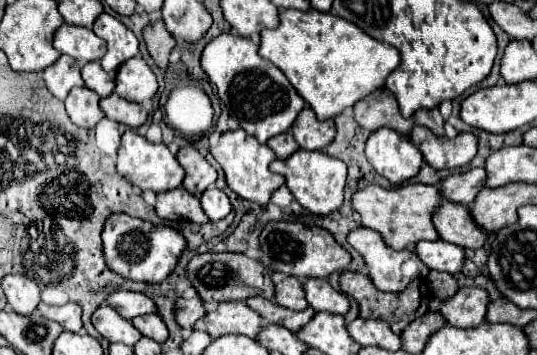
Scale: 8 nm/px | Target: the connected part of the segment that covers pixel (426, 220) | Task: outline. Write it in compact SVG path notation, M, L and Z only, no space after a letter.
M371 184L353 196L353 210L361 214L363 226L381 232L383 240L391 248L403 250L413 248L421 240L439 238L439 232L433 226L433 210L441 206L441 200L443 200L441 190L427 184L407 184L395 190L385 190L377 184Z

